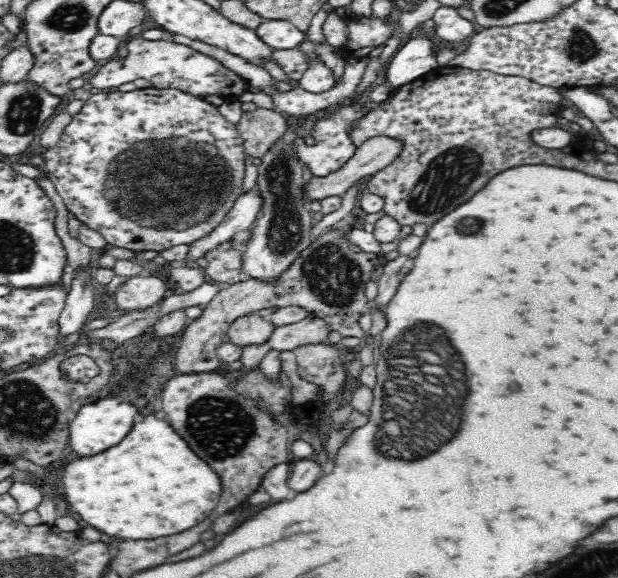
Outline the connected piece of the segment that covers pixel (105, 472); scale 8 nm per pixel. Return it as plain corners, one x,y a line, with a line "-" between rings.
146,416
144,422
136,424
132,432
116,446
86,458
76,458
66,464
64,494
72,510
82,516
84,522
102,530
104,534
126,538
126,540
148,540
158,536
170,536
184,532
200,524
212,508
216,508
222,486
220,478
212,468
198,460
198,456
188,448
188,444
172,430
172,426
156,416

